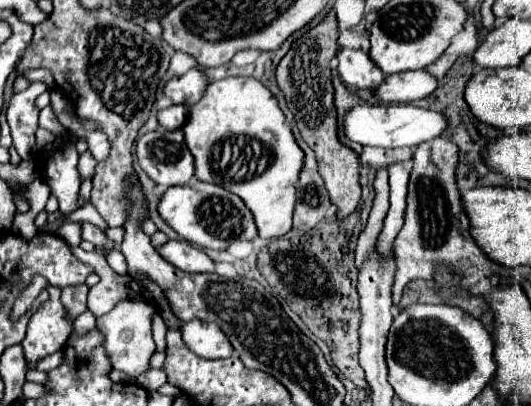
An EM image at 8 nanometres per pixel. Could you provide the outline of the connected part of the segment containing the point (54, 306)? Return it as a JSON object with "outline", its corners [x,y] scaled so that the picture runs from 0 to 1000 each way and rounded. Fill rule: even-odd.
{"outline":[[[92,707],[92,736],[55,786],[51,830],[40,845],[55,909],[62,909],[77,879],[111,865],[122,850],[134,810],[137,791],[115,746],[115,717],[107,707]]]}

